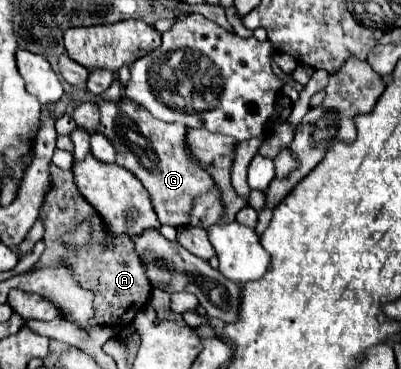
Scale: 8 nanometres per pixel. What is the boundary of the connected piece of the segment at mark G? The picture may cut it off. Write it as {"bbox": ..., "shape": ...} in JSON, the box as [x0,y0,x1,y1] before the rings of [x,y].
{"bbox":[95,96,215,228],"shape":[[[127,96],[119,102],[99,98],[95,104],[101,112],[97,132],[107,136],[115,146],[117,164],[135,174],[135,178],[139,178],[139,182],[147,188],[159,222],[173,228],[189,226],[193,200],[211,190],[215,182],[211,174],[191,158],[191,152],[187,150],[187,126],[179,122],[161,122]]]}

